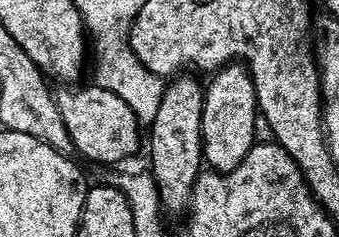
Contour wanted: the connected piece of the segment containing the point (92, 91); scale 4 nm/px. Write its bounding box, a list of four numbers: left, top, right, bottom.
[55,82,142,164]

